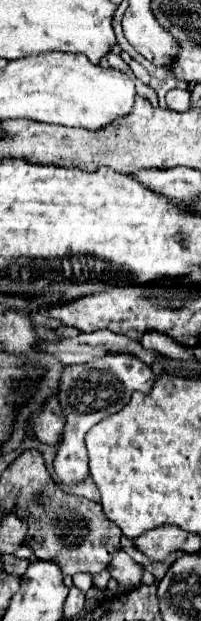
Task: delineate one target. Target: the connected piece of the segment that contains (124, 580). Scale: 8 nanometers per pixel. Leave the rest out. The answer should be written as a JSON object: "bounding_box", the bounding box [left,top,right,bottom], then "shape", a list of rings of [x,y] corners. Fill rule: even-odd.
{"bounding_box":[108,551,142,593],"shape":[[[116,551],[116,555],[112,555],[112,563],[108,563],[108,571],[110,571],[110,577],[118,581],[120,591],[128,593],[140,587],[142,567],[134,563],[124,551]]]}

